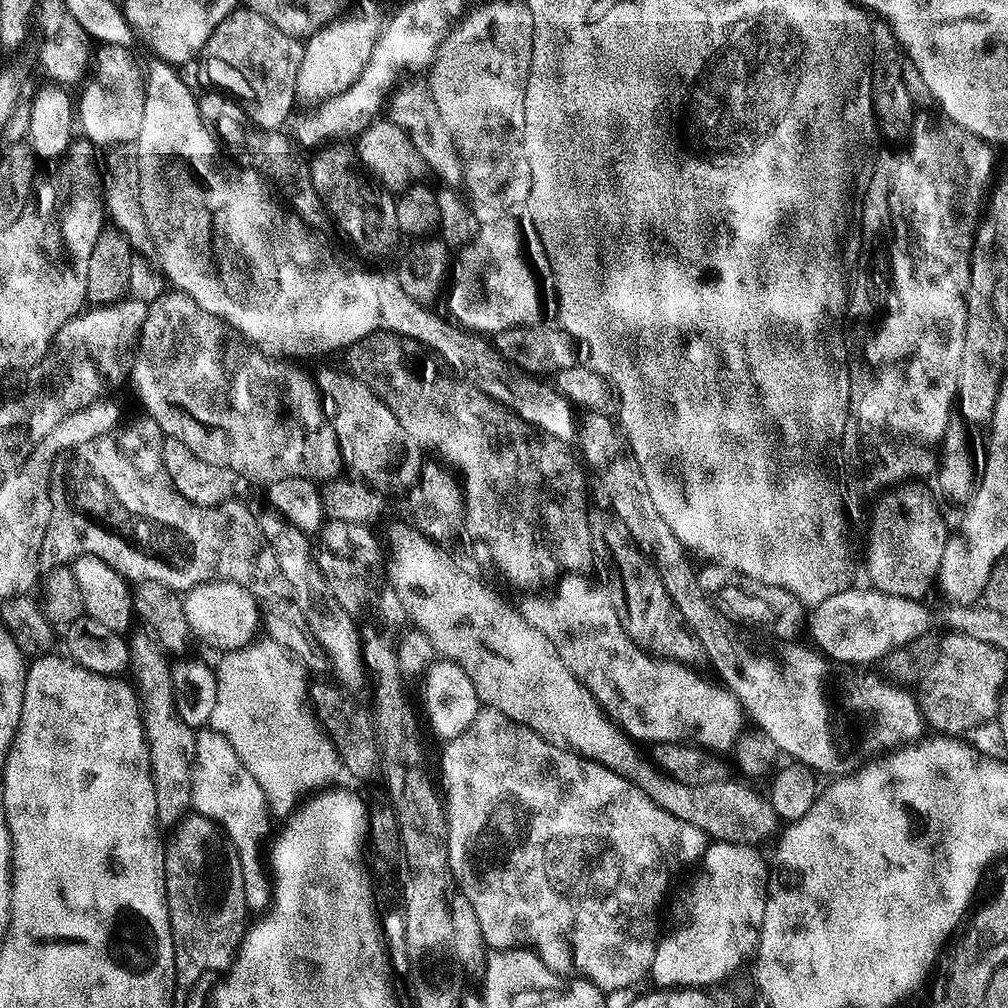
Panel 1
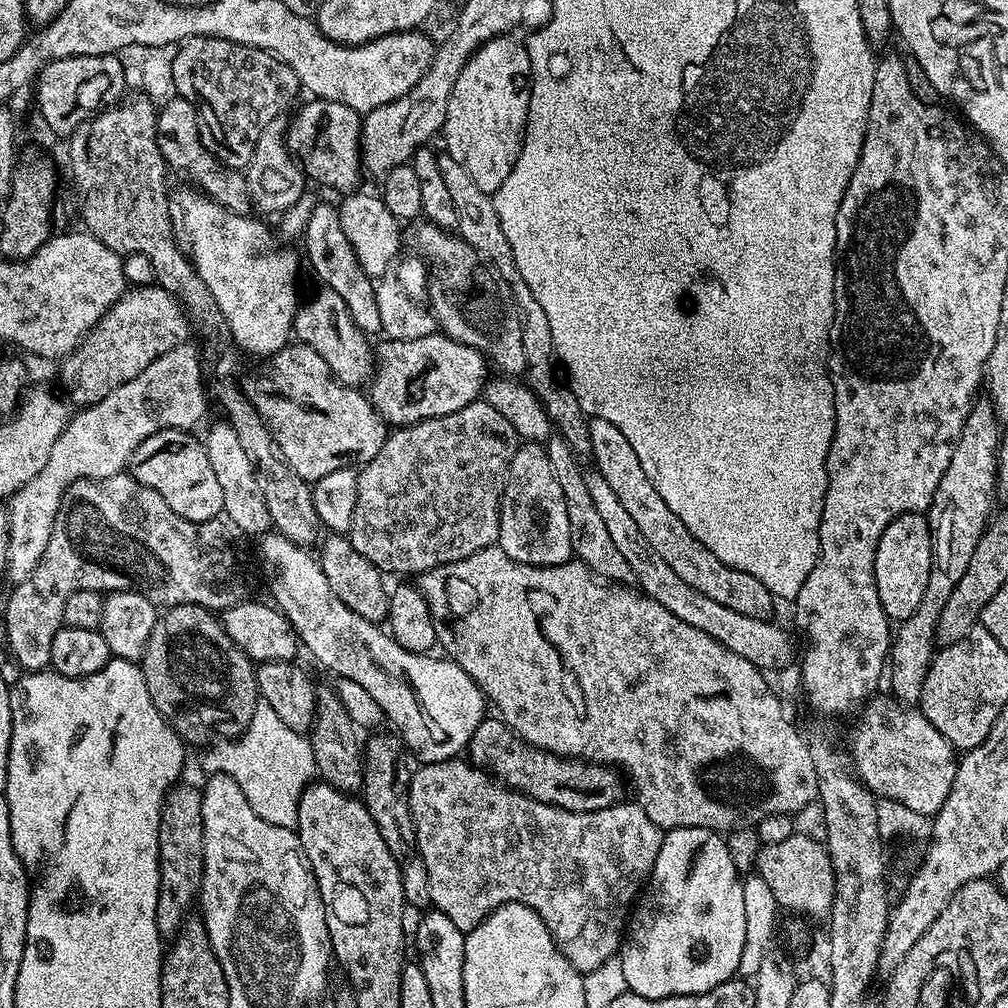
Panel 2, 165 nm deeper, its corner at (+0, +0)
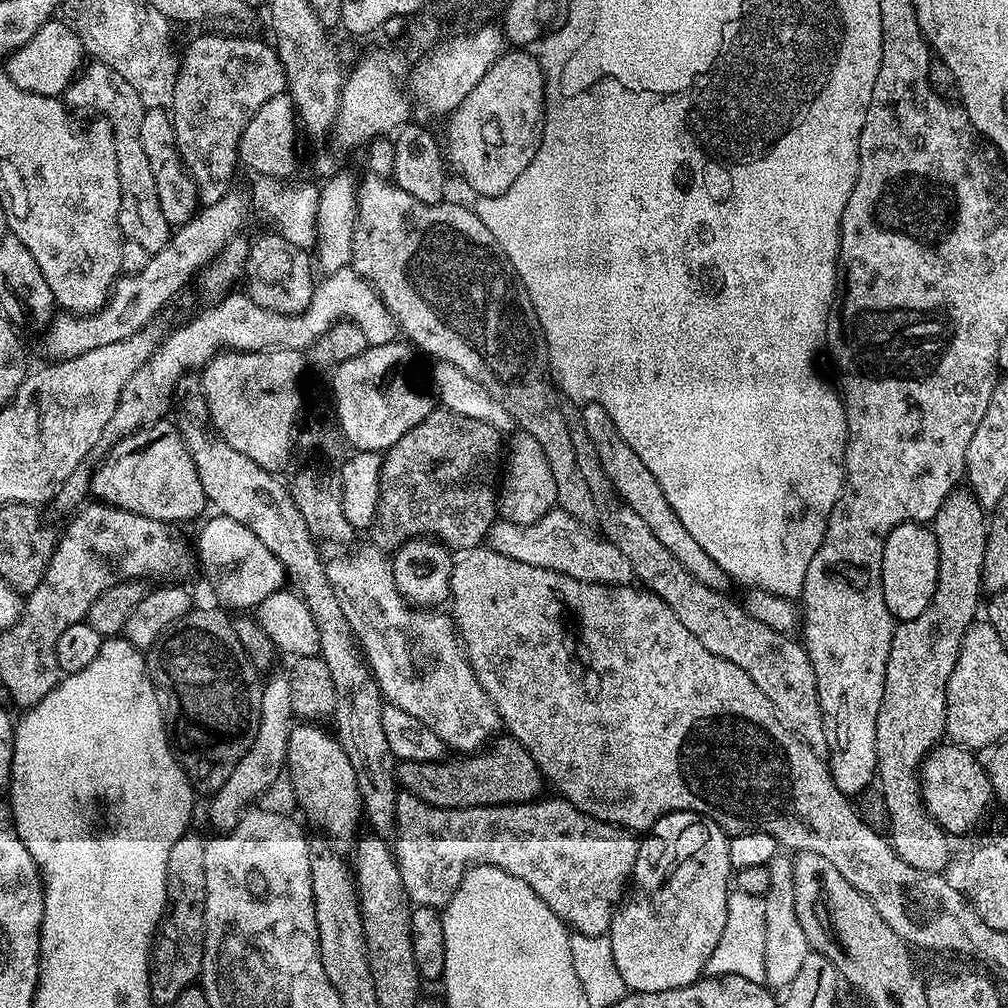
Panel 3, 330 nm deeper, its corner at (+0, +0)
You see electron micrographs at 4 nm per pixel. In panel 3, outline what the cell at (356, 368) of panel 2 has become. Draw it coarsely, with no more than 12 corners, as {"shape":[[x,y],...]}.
{"shape":[[275,231],[249,243],[242,288],[258,306],[310,306],[314,264]]}

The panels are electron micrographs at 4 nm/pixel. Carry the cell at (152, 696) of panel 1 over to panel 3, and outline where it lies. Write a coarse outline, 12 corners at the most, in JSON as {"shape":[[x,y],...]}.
{"shape":[[205,837],[170,848],[167,905],[152,942],[153,1005],[199,981]]}

